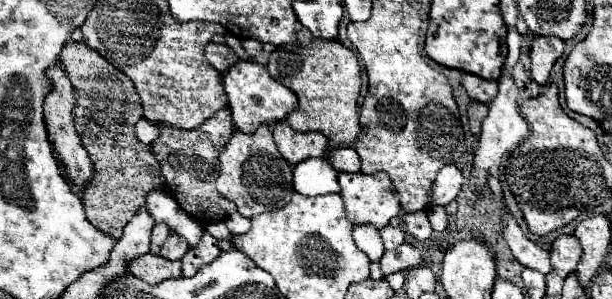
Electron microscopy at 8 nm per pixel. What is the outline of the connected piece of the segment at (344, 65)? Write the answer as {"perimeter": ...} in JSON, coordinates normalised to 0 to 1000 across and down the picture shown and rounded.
{"perimeter":[[[498,94],[485,107],[485,127],[489,140],[482,154],[446,167],[436,214],[440,247],[462,288],[475,294],[489,328],[489,355],[469,388],[469,415],[489,441],[518,435],[551,488],[577,482],[590,435],[583,348],[590,301],[590,234],[583,187],[557,140],[515,127]]]}

